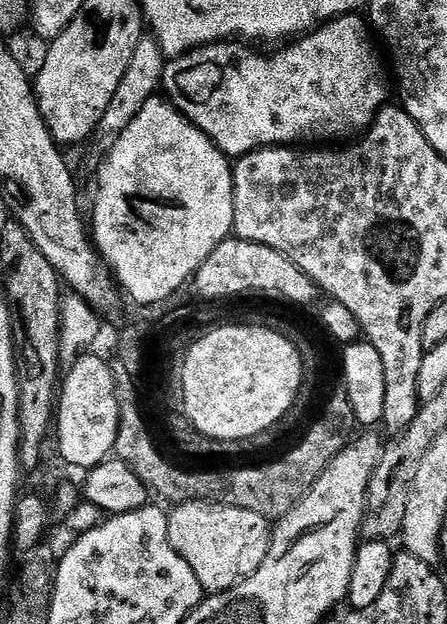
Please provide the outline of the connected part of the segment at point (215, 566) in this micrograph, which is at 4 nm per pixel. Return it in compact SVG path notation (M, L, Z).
M182 502L168 514L169 540L178 556L186 560L194 575L208 592L232 592L246 578L260 573L268 560L272 545L269 519L246 508L229 506L223 502Z

